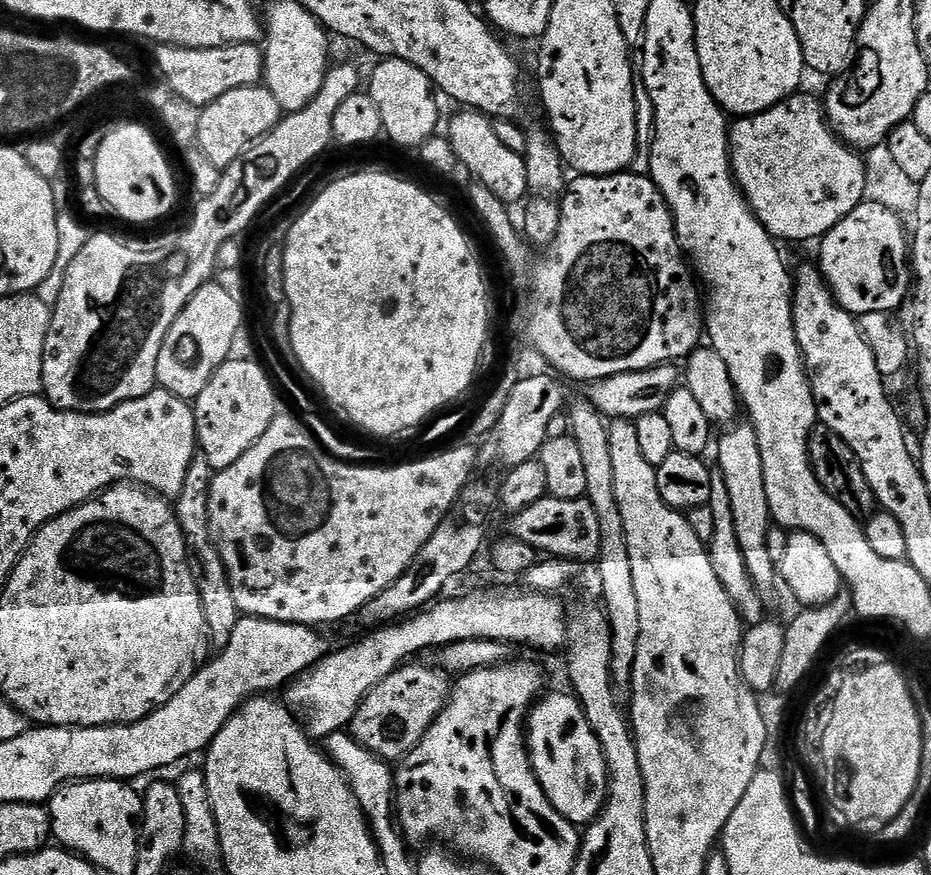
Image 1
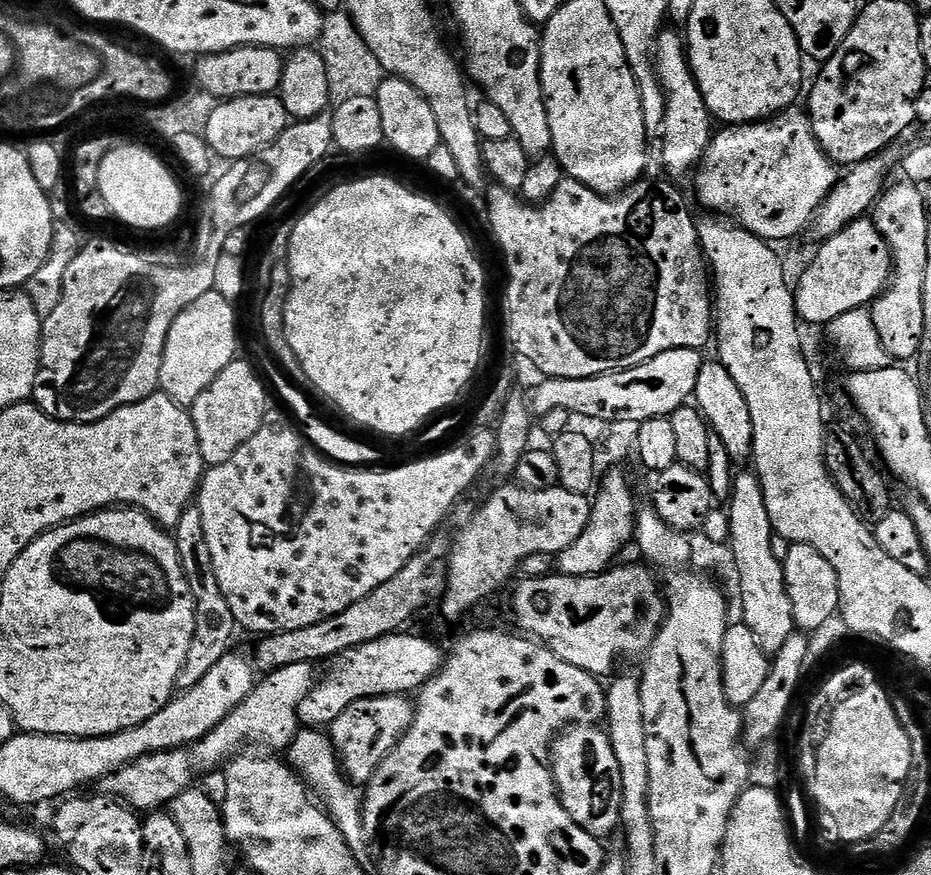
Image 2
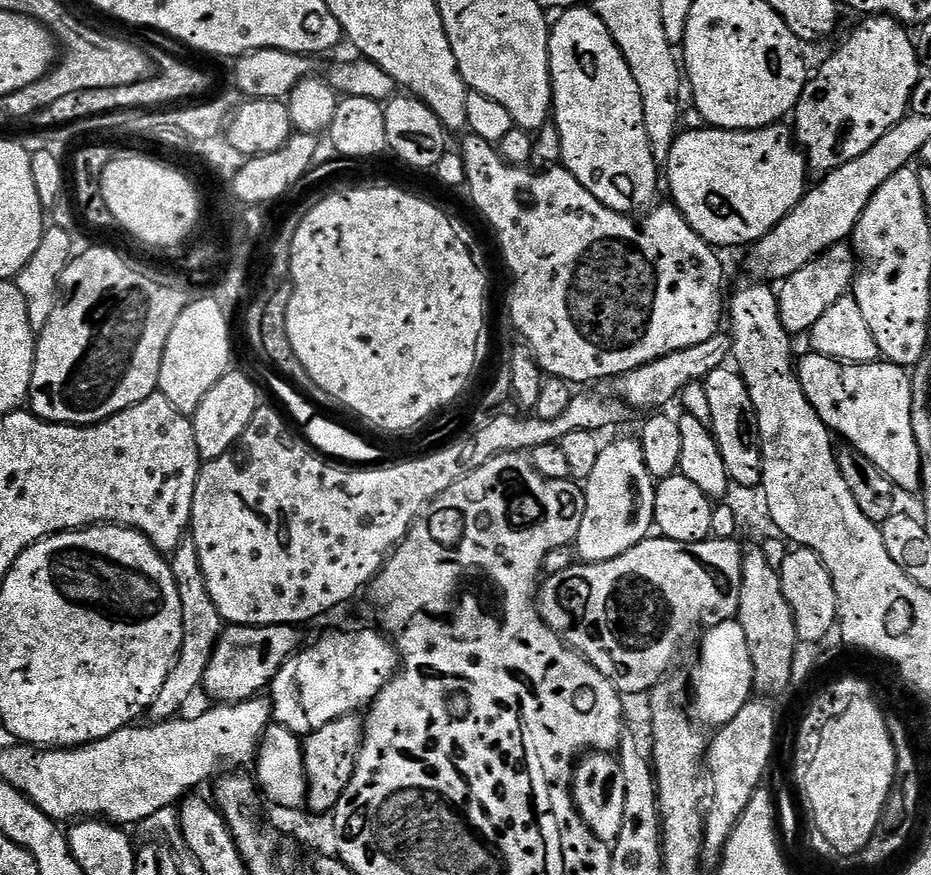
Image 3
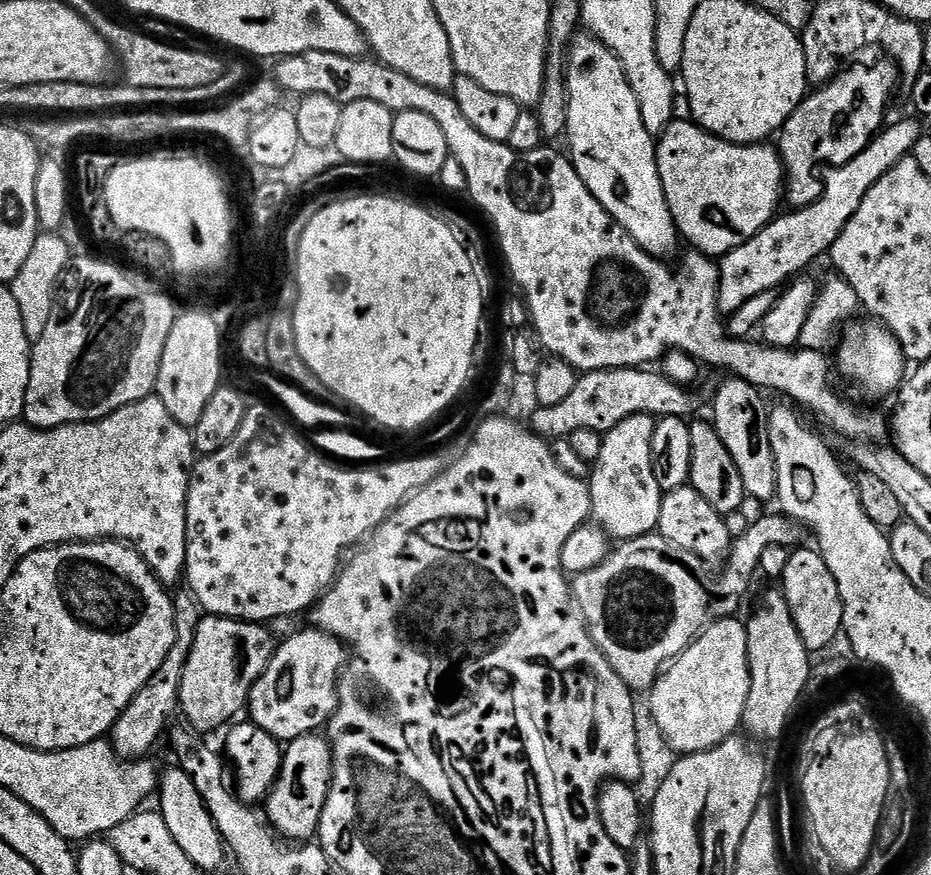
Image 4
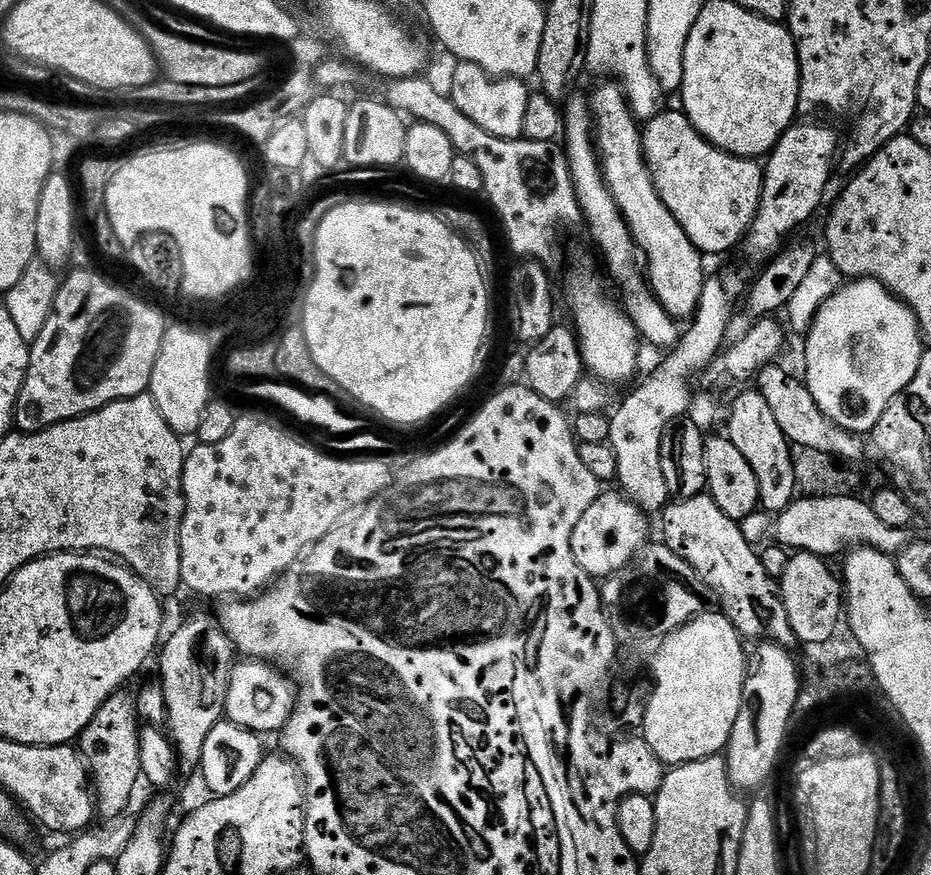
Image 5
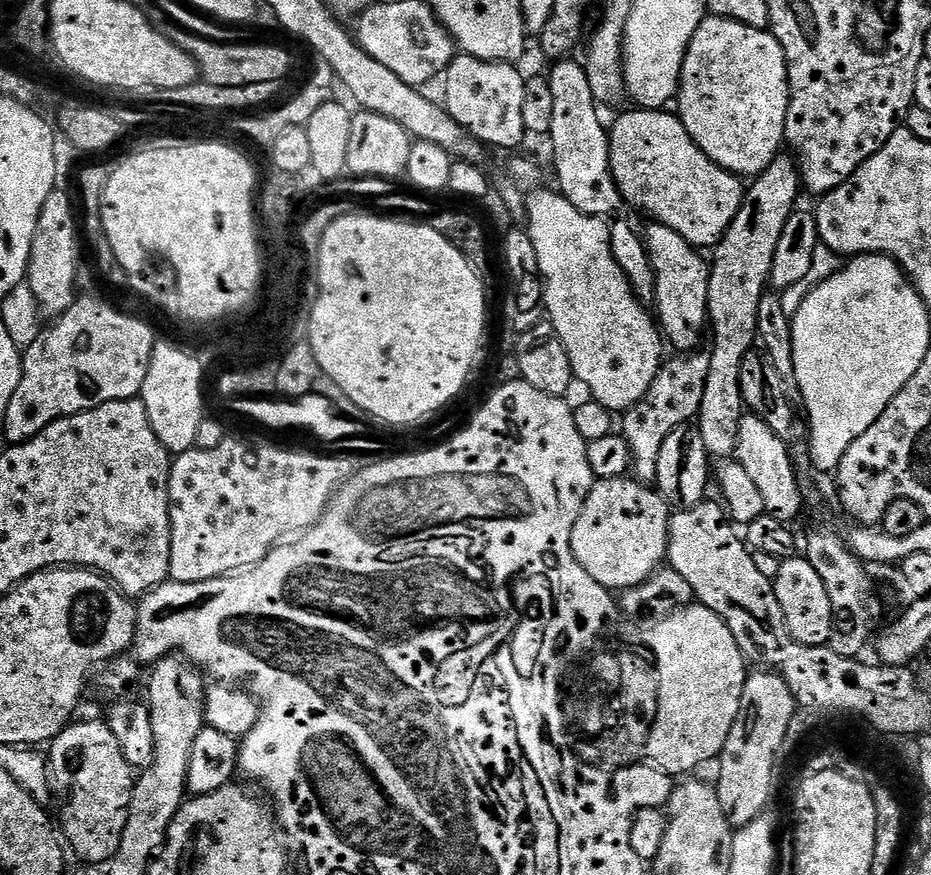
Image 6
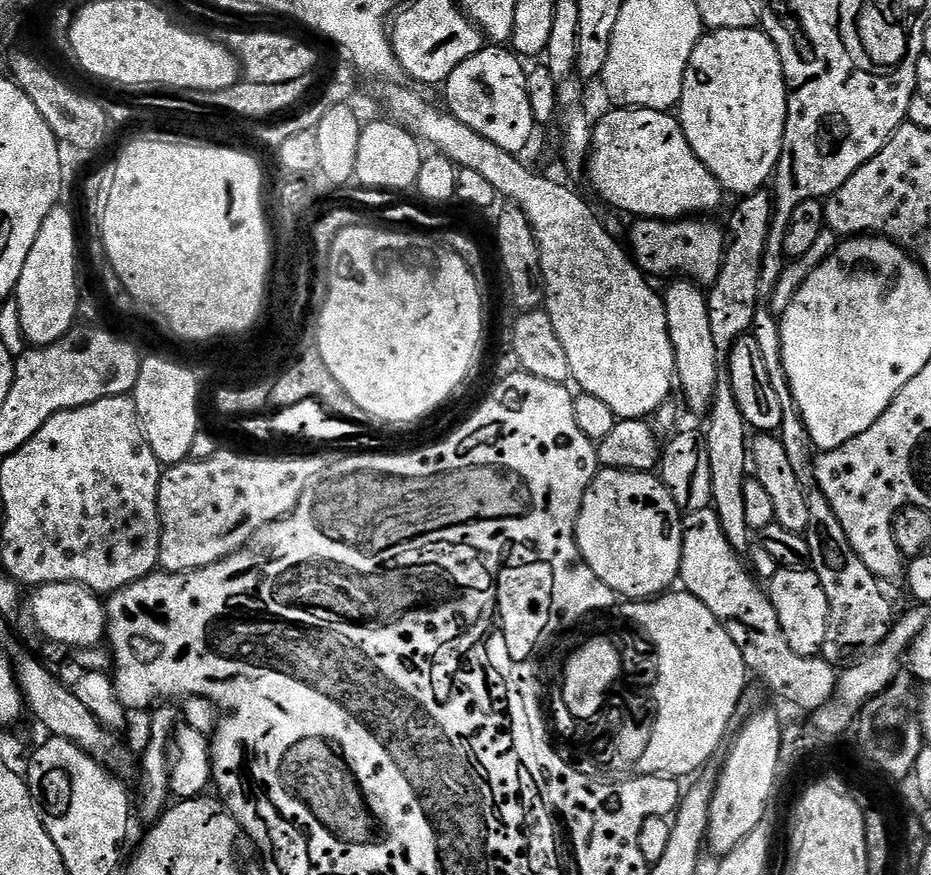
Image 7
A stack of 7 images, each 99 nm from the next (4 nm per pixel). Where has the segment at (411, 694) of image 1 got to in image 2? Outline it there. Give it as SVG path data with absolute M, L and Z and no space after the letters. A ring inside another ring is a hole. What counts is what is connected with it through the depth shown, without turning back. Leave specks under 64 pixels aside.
M401 694L362 698L346 706L346 710L338 714L338 718L330 726L332 745L336 747L341 765L353 784L367 785L374 770L378 770L380 763L395 750L397 742L406 734L415 713L413 701Z

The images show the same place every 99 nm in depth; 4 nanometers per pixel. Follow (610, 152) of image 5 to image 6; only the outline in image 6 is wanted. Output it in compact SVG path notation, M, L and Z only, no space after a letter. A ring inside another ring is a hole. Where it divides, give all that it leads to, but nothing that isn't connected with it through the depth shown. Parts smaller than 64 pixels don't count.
M649 223L646 247L652 268L656 271L656 298L654 316L663 339L676 350L692 350L700 339L705 339L708 323L708 295L710 294L710 266L699 257L682 234L670 230L665 224Z

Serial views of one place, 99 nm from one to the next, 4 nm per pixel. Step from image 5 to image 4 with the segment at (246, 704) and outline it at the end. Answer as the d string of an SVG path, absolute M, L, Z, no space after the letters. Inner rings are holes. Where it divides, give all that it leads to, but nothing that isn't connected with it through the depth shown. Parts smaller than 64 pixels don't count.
M307 627L289 640L279 641L271 662L248 695L246 712L252 715L251 723L281 742L319 733L327 725L340 702L338 685L350 660L344 641L321 628Z

